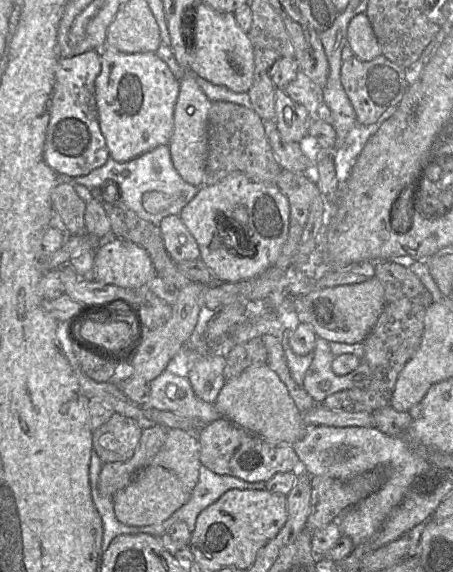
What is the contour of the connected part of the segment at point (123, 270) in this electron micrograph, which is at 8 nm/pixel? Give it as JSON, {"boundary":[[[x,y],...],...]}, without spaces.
{"boundary":[[[107,237],[96,249],[93,272],[98,281],[126,288],[146,288],[147,283],[157,275],[143,247],[118,237]]]}

